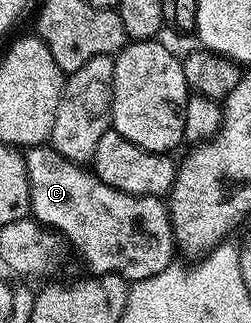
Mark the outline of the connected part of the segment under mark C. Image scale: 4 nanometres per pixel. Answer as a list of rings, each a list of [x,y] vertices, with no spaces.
[[[51,146],[26,148],[23,157],[32,219],[60,234],[63,240],[65,235],[66,242],[81,255],[81,260],[90,268],[90,273],[112,274],[123,277],[126,282],[136,282],[151,278],[174,263],[173,221],[169,219],[164,199],[156,196],[132,196],[123,190],[115,190],[115,186],[107,186],[107,182],[100,180],[88,167],[63,158]]]

